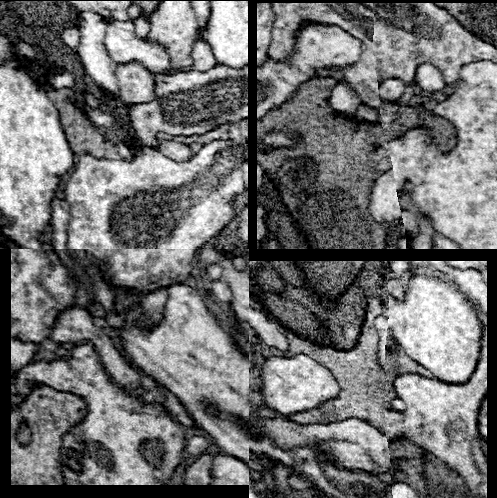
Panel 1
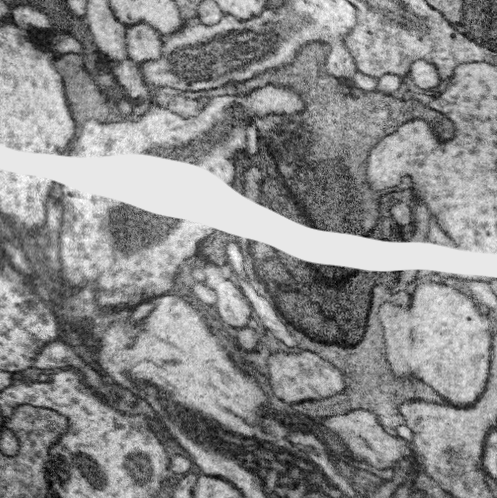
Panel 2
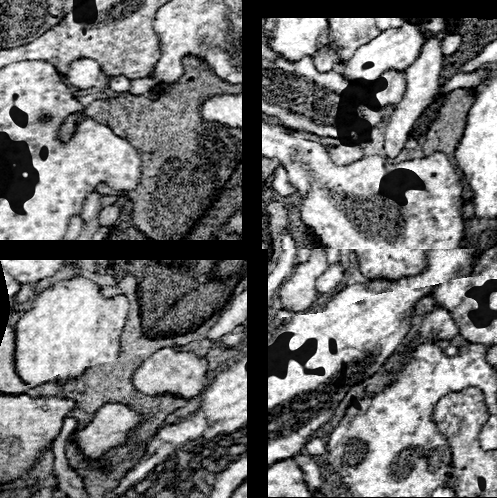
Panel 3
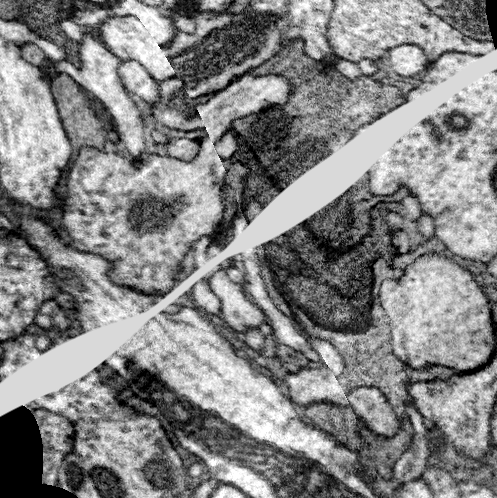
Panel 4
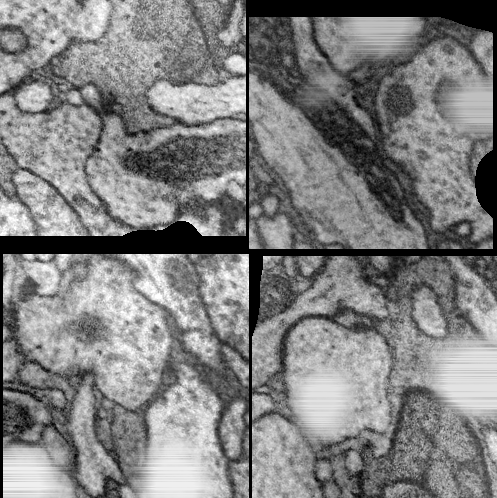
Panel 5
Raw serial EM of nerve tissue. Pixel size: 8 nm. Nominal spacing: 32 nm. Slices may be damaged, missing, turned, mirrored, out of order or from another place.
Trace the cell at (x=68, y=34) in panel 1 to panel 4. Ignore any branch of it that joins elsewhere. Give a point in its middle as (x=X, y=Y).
(x=75, y=32)

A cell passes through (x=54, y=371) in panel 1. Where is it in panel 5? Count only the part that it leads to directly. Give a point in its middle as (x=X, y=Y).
(x=430, y=110)

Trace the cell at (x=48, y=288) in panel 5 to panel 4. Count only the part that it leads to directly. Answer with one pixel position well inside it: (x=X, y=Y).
(x=207, y=253)

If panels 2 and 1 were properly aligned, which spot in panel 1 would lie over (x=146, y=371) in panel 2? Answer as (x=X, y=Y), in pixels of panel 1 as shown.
(x=161, y=357)

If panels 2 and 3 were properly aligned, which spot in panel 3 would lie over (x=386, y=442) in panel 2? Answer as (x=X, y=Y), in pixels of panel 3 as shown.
(x=87, y=433)

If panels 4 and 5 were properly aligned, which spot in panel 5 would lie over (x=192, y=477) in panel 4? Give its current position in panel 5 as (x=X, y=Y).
(x=369, y=90)

